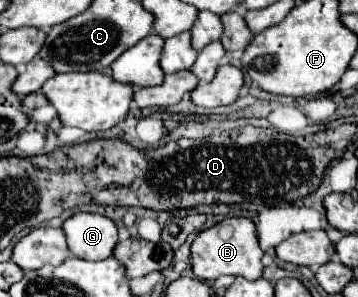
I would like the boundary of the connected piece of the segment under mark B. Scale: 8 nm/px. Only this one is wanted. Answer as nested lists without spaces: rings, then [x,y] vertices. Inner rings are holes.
[[[226,217],[214,227],[202,231],[192,243],[192,269],[202,281],[214,281],[222,275],[240,275],[244,279],[256,281],[262,277],[262,257],[264,251],[258,245],[256,225],[246,217]]]

